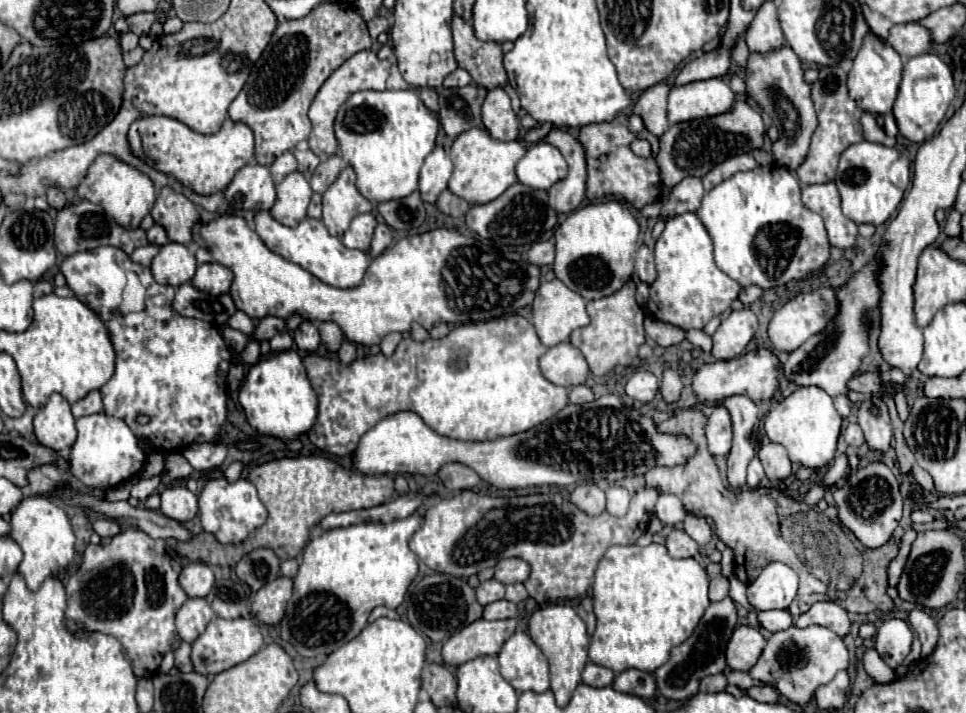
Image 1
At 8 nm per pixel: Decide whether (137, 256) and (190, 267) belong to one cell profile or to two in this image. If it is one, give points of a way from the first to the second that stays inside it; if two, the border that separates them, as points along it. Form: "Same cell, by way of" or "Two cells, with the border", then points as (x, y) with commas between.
Two cells, with the border (150, 266), (153, 262), (153, 259), (159, 254), (160, 246)

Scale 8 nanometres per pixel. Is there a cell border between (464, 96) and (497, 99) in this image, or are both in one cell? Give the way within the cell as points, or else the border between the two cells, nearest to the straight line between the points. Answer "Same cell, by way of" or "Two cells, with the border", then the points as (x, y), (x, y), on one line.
Two cells, with the border (484, 128), (482, 122), (482, 106), (485, 102), (485, 99), (487, 98), (488, 90)

